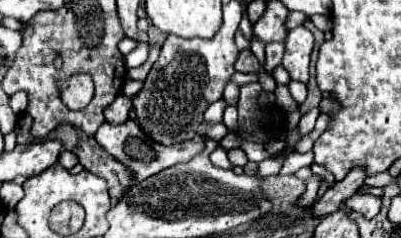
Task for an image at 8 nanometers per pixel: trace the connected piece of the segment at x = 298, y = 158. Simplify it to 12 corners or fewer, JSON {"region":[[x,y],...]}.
{"region":[[292,152],[280,174],[294,174],[314,162],[314,154]]}

